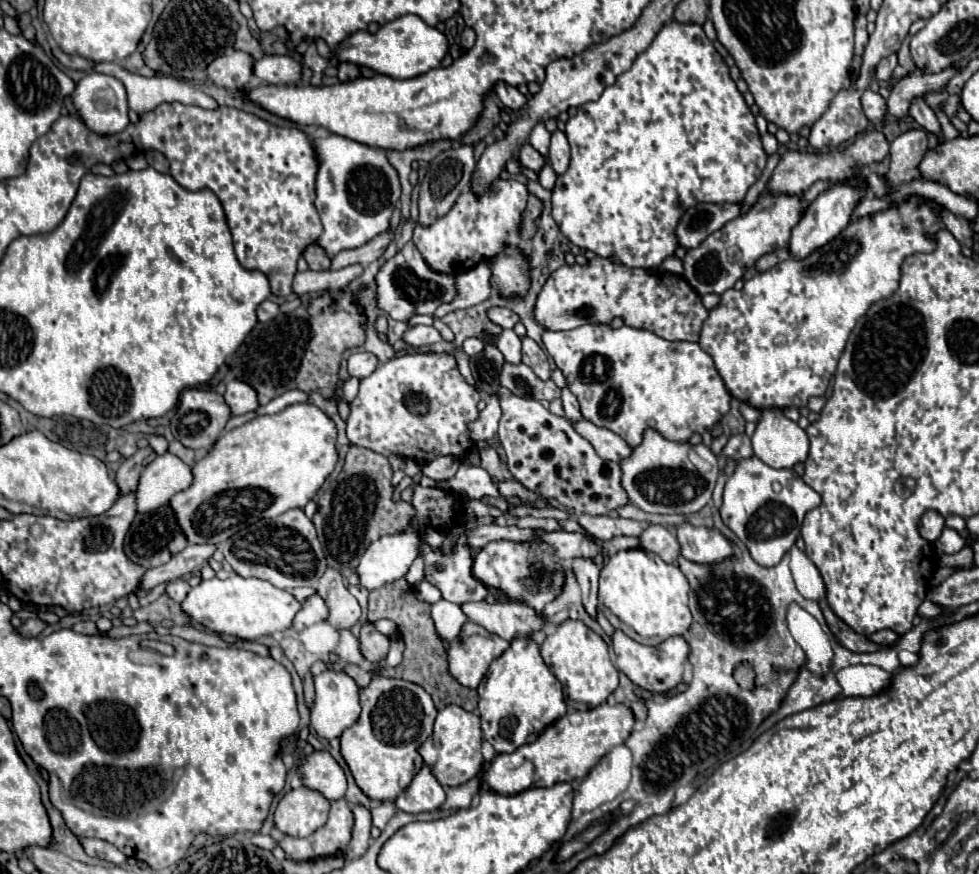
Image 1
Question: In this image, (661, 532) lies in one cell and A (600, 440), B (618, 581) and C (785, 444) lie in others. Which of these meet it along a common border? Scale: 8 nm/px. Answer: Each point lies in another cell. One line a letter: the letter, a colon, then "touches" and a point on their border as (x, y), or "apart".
A: apart
B: touches (657, 555)
C: apart

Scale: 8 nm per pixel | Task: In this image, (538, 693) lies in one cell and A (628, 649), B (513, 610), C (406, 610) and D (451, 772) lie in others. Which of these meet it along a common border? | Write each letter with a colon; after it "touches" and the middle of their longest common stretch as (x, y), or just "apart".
A: apart
B: touches (521, 634)
C: touches (477, 700)
D: touches (480, 723)

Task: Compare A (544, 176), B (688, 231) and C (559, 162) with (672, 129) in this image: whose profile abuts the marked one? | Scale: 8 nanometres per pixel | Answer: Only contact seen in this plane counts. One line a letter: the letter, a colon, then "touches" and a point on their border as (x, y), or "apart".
A: touches (554, 182)
B: touches (693, 206)
C: touches (569, 151)

